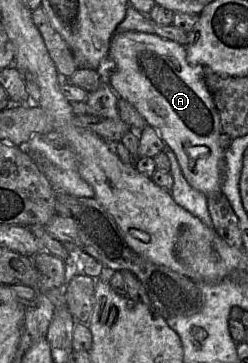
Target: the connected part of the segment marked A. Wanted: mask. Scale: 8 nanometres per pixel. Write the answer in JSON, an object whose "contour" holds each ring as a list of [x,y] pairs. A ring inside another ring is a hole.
{"contour":[[[136,31],[115,32],[108,57],[114,62],[114,69],[109,75],[113,91],[119,98],[132,104],[144,118],[146,125],[159,133],[165,145],[174,152],[189,185],[206,196],[221,192],[225,150],[219,145],[219,136],[222,133],[220,116],[204,80],[204,66],[188,62],[185,46],[161,38],[155,33]]]}

